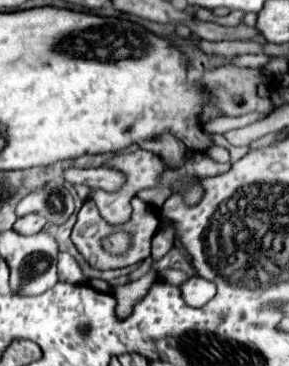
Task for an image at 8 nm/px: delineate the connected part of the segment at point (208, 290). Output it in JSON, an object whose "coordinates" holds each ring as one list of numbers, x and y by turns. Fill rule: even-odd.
{"coordinates":[[194,275,180,285,180,295,190,307,202,307,216,295,216,287,210,281]]}

